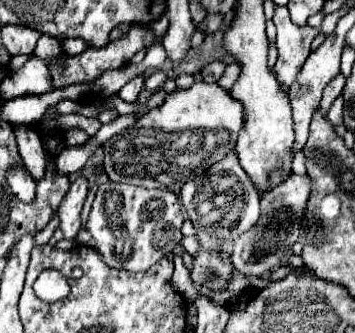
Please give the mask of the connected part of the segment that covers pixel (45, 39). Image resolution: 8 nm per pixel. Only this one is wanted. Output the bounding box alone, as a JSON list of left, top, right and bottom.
[35,35,63,65]

